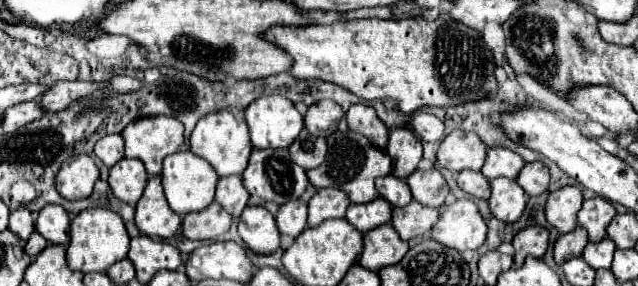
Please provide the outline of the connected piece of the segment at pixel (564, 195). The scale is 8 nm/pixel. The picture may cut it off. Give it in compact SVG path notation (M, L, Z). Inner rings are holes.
M562 187L550 193L546 203L546 221L560 233L572 231L578 225L576 213L580 211L582 201L584 197L580 187Z

